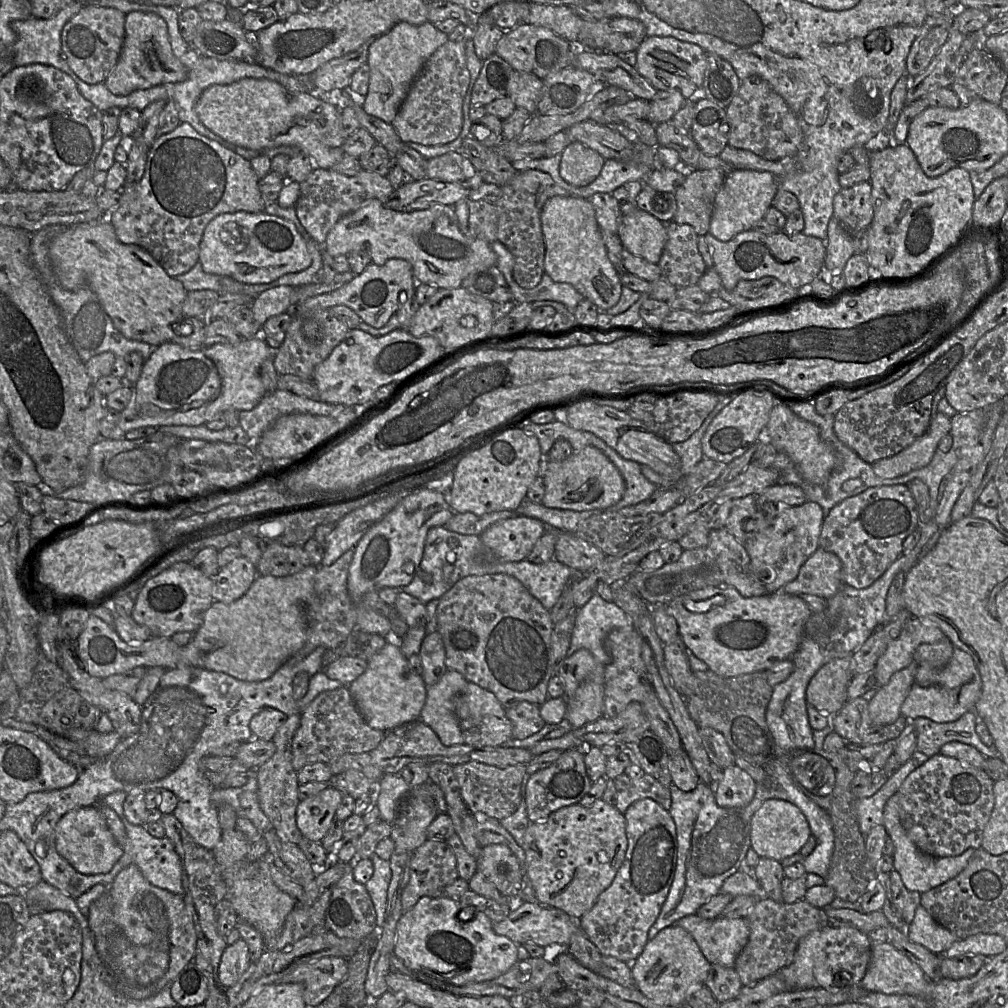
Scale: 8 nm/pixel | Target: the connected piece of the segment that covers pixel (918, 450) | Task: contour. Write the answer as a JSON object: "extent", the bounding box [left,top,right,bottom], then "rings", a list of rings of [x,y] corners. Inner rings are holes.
{"extent":[873,412,951,479],"rings":[[[938,412],[922,436],[898,454],[873,463],[873,471],[877,476],[889,479],[925,467],[932,460],[940,439],[950,430],[951,418]]]}

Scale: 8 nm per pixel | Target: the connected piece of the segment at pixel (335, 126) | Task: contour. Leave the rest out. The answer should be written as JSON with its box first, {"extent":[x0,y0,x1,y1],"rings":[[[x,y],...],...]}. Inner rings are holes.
{"extent":[196,78,345,169],"rings":[[[244,78],[232,84],[213,85],[207,88],[196,103],[200,122],[209,130],[236,146],[264,152],[270,148],[292,145],[306,153],[317,168],[331,169],[345,155],[340,110],[309,93],[293,93],[277,82],[268,79]]]}

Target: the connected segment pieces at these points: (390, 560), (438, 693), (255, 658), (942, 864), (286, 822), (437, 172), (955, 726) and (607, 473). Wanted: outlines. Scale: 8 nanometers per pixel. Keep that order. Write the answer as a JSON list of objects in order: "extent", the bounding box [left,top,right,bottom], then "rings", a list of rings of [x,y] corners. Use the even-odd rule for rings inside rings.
[{"extent":[347,487,454,602],"rings":[[[420,487],[405,496],[388,514],[368,529],[354,548],[349,567],[347,590],[353,602],[368,592],[381,588],[403,588],[409,585],[420,568],[428,530],[444,526],[454,515],[443,493]],[[413,562],[414,573],[404,571],[404,564]]]},{"extent":[419,669,467,746],"rings":[[[447,669],[436,684],[427,686],[426,700],[419,719],[433,729],[445,746],[465,743],[455,706],[467,684],[461,673]]]},{"extent":[76,565,318,681],"rings":[[[310,565],[286,577],[257,576],[247,593],[240,599],[230,604],[214,601],[204,615],[202,626],[184,646],[179,646],[171,638],[166,637],[151,637],[141,645],[131,646],[120,638],[113,626],[90,614],[82,633],[76,640],[77,657],[89,675],[102,680],[139,666],[165,669],[197,667],[223,672],[242,681],[266,680],[291,659],[309,637],[309,606],[313,602],[314,578],[317,571],[318,567]]]},{"extent":[883,791,976,893],"rings":[[[898,791],[887,800],[884,806],[883,825],[894,843],[894,870],[900,874],[904,885],[910,891],[924,893],[953,879],[967,866],[969,859],[976,850],[975,848],[968,848],[961,855],[949,857],[935,857],[920,851],[907,836],[901,824]]]},{"extent":[255,714,302,844],"rings":[[[294,714],[287,718],[278,729],[272,741],[275,752],[266,762],[255,769],[258,782],[258,802],[261,810],[268,817],[276,835],[284,842],[299,844],[302,834],[296,823],[296,809],[298,800],[297,774],[292,766],[292,740],[300,725],[301,715]]]},{"extent":[426,152,484,189],"rings":[[[451,152],[428,160],[426,178],[476,189],[484,183],[480,174],[465,156]]]},{"extent":[911,711,998,758],"rings":[[[975,711],[964,713],[953,722],[938,723],[928,718],[918,717],[911,720],[916,732],[916,750],[931,757],[940,754],[940,748],[952,741],[974,746],[986,758],[998,757],[994,746],[985,745],[976,732],[976,724],[980,720]]]},{"extent":[542,446,625,511],"rings":[[[587,446],[562,462],[546,462],[542,474],[545,494],[542,504],[548,508],[573,511],[607,510],[615,505],[625,492],[625,481],[609,458],[599,449]]]}]

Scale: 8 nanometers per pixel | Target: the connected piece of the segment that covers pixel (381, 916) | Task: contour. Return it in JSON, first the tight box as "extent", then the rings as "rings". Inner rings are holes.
{"extent":[364,854,391,930],"rings":[[[373,854],[370,860],[373,863],[374,872],[370,880],[364,885],[373,902],[379,930],[385,920],[387,892],[391,880],[391,868],[388,860],[383,860],[376,854]]]}

